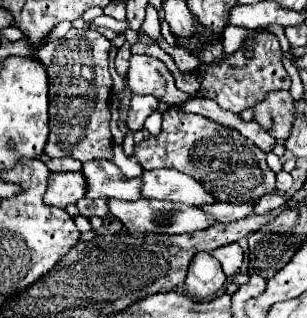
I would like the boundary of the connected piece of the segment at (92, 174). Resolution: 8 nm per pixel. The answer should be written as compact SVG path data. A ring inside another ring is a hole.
M88 161L82 167L86 177L86 197L114 197L122 201L140 199L140 177L126 179L112 161Z

